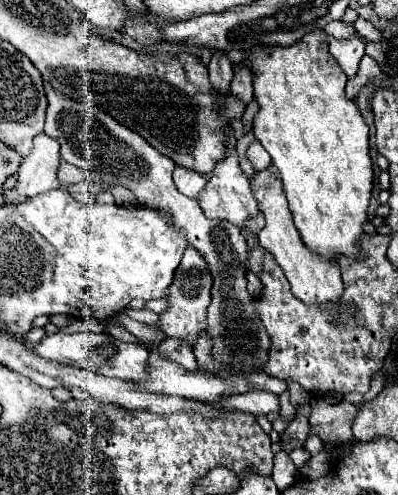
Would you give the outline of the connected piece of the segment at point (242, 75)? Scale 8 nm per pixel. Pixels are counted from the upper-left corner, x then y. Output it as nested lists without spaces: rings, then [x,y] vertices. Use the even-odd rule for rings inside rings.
[[[247,67],[235,69],[235,77],[233,77],[233,83],[231,83],[231,93],[237,99],[241,99],[245,105],[253,99],[253,77],[251,77]]]

